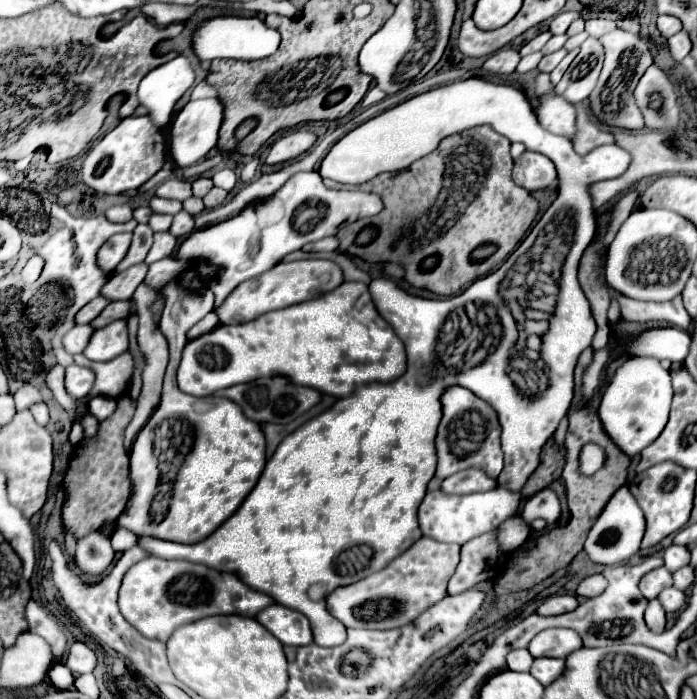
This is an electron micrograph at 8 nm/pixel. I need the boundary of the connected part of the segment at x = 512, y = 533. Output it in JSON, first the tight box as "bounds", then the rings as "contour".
{"bounds":[499,514,529,550],"contour":[[[515,514],[515,518],[509,518],[503,526],[499,526],[499,542],[507,546],[507,550],[517,550],[529,536],[527,526],[523,526],[523,518]]]}

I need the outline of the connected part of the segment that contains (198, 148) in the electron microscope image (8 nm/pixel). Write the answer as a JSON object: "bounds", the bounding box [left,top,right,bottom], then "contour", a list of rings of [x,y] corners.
{"bounds":[171,98,223,168],"contour":[[[205,98],[205,100],[191,100],[173,120],[171,126],[171,154],[177,166],[187,168],[203,160],[217,144],[219,126],[223,120],[223,106],[217,98]]]}

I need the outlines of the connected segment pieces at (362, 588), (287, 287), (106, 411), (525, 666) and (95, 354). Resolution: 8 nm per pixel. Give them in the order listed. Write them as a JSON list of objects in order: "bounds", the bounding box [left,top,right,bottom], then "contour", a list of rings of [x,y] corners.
[{"bounds":[327,536,459,630],"contour":[[[421,536],[377,574],[333,590],[327,596],[327,610],[347,628],[391,630],[405,626],[447,596],[447,582],[459,564],[459,552],[459,544],[443,544]]]},{"bounds":[213,260,343,324],"contour":[[[295,260],[295,262],[279,262],[267,272],[259,274],[257,278],[241,282],[227,300],[217,306],[213,312],[217,314],[221,324],[245,324],[255,320],[257,316],[271,312],[271,310],[281,310],[311,298],[317,298],[333,288],[337,288],[343,282],[343,272],[341,268],[331,262],[331,260]]]},{"bounds":[89,396,113,422],"contour":[[[95,396],[89,400],[89,412],[99,420],[103,422],[105,418],[109,418],[113,414],[113,398],[107,398],[107,396]]]},{"bounds":[507,650,533,672],"contour":[[[511,650],[507,654],[507,668],[515,670],[515,672],[529,672],[533,662],[533,656],[529,654],[529,650]]]},{"bounds":[85,320,129,362],"contour":[[[115,320],[91,336],[89,346],[85,348],[85,356],[95,362],[107,362],[129,348],[129,334],[127,334],[127,320]]]}]

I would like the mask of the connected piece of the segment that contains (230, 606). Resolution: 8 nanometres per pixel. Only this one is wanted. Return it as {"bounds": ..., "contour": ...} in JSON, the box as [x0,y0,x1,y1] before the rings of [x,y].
{"bounds":[119,556,273,642],"contour":[[[147,556],[125,574],[119,590],[121,614],[143,636],[167,642],[173,630],[181,624],[195,622],[215,614],[239,614],[253,618],[259,610],[273,604],[267,594],[261,594],[243,584],[235,574],[217,572],[203,564],[187,560],[163,560]]]}

